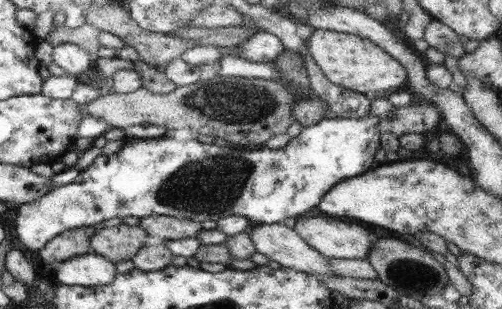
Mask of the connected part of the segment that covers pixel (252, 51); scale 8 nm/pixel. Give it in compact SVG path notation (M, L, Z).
M256 32L254 37L250 37L244 45L238 45L241 48L238 58L244 58L252 62L268 62L274 61L281 57L285 47L280 42L278 36L269 34L268 32Z

